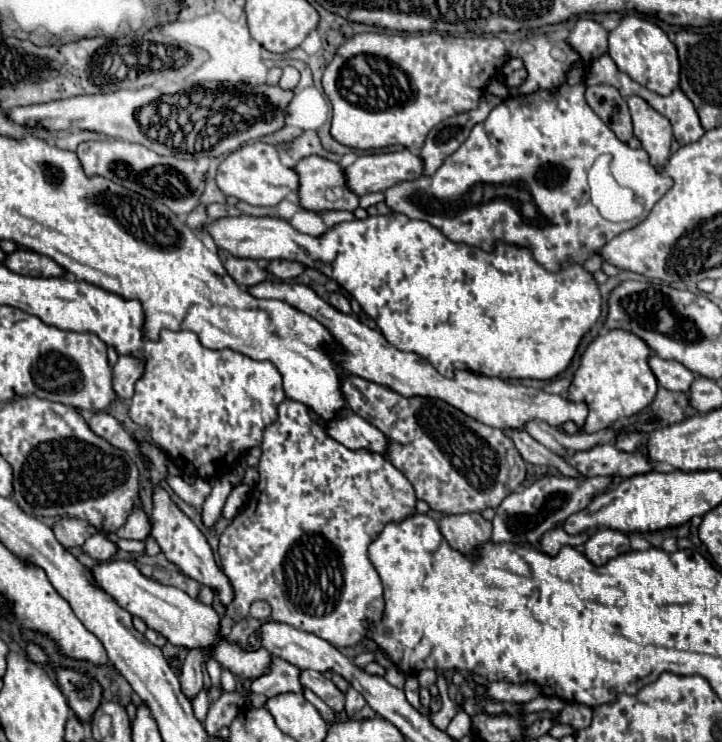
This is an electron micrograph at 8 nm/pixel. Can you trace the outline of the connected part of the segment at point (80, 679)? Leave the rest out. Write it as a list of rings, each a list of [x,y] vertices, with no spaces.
[[[54,668],[54,678],[70,706],[70,710],[84,724],[92,724],[92,718],[102,704],[102,686],[98,680],[74,668]]]

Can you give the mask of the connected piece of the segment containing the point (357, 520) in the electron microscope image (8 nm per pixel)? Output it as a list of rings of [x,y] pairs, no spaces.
[[[284,400],[278,406],[278,418],[274,424],[270,424],[270,428],[266,428],[264,432],[264,442],[262,442],[262,458],[258,464],[258,484],[252,490],[252,498],[248,502],[248,506],[234,516],[232,524],[224,530],[224,534],[220,536],[220,560],[222,560],[222,570],[228,576],[232,588],[234,588],[234,604],[230,604],[230,608],[226,610],[226,616],[222,618],[222,636],[230,634],[230,628],[236,620],[244,620],[248,616],[248,608],[254,600],[266,600],[272,606],[272,620],[278,620],[282,624],[290,624],[298,630],[304,632],[312,632],[324,640],[328,640],[330,644],[338,646],[338,648],[348,648],[348,646],[356,646],[362,640],[368,638],[368,630],[374,622],[380,622],[384,616],[384,592],[382,592],[382,582],[380,576],[374,568],[374,564],[368,558],[368,546],[380,536],[380,532],[384,530],[386,524],[390,522],[402,522],[404,518],[416,514],[416,494],[412,484],[402,476],[402,472],[398,472],[386,458],[382,458],[376,452],[366,452],[366,450],[348,450],[346,446],[338,444],[334,438],[328,436],[326,428],[312,420],[310,410],[296,400]]]

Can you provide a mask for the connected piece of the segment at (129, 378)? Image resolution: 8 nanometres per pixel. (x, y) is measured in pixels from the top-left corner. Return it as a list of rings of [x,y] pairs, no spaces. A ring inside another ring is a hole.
[[[120,356],[116,366],[112,368],[112,388],[118,400],[130,400],[134,394],[134,384],[138,376],[142,376],[142,362],[132,356]]]

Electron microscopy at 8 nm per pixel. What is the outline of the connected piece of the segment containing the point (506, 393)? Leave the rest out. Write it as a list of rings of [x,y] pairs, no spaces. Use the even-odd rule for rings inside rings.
[[[260,282],[248,292],[254,298],[274,298],[288,302],[300,312],[306,312],[308,316],[316,318],[320,324],[326,326],[326,330],[334,336],[334,340],[342,346],[342,354],[338,354],[334,360],[344,368],[344,372],[360,376],[368,382],[376,382],[380,386],[386,386],[406,398],[414,396],[424,396],[424,398],[438,398],[448,402],[450,406],[462,410],[466,416],[494,426],[506,434],[512,430],[524,430],[524,424],[528,420],[542,420],[552,428],[562,428],[566,422],[574,422],[578,430],[584,428],[586,416],[588,416],[588,406],[584,402],[572,402],[566,396],[558,394],[548,394],[544,390],[536,388],[526,388],[522,384],[510,384],[498,378],[488,378],[488,376],[478,376],[472,372],[458,372],[454,378],[444,378],[428,360],[420,358],[414,352],[404,352],[392,346],[380,330],[372,330],[360,320],[356,320],[350,314],[342,314],[334,306],[330,306],[326,300],[322,300],[312,288],[304,284],[288,284],[288,282]]]

